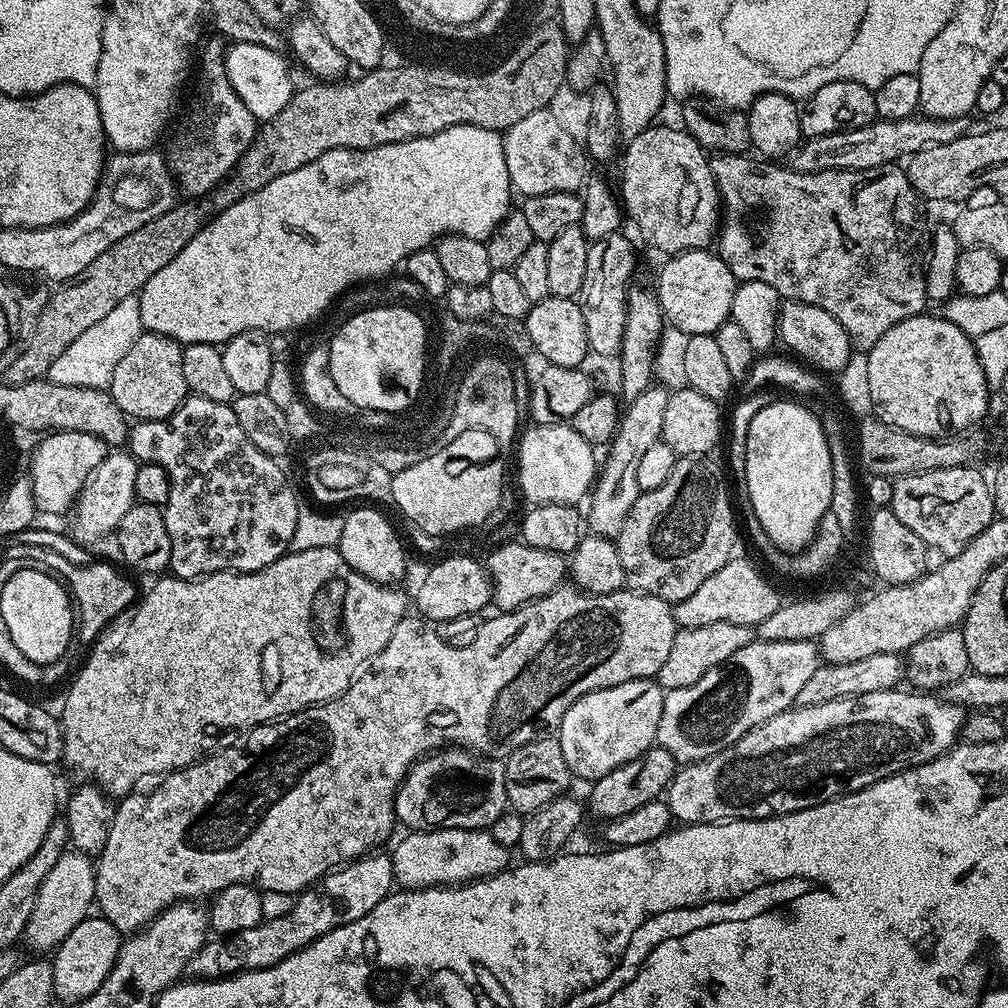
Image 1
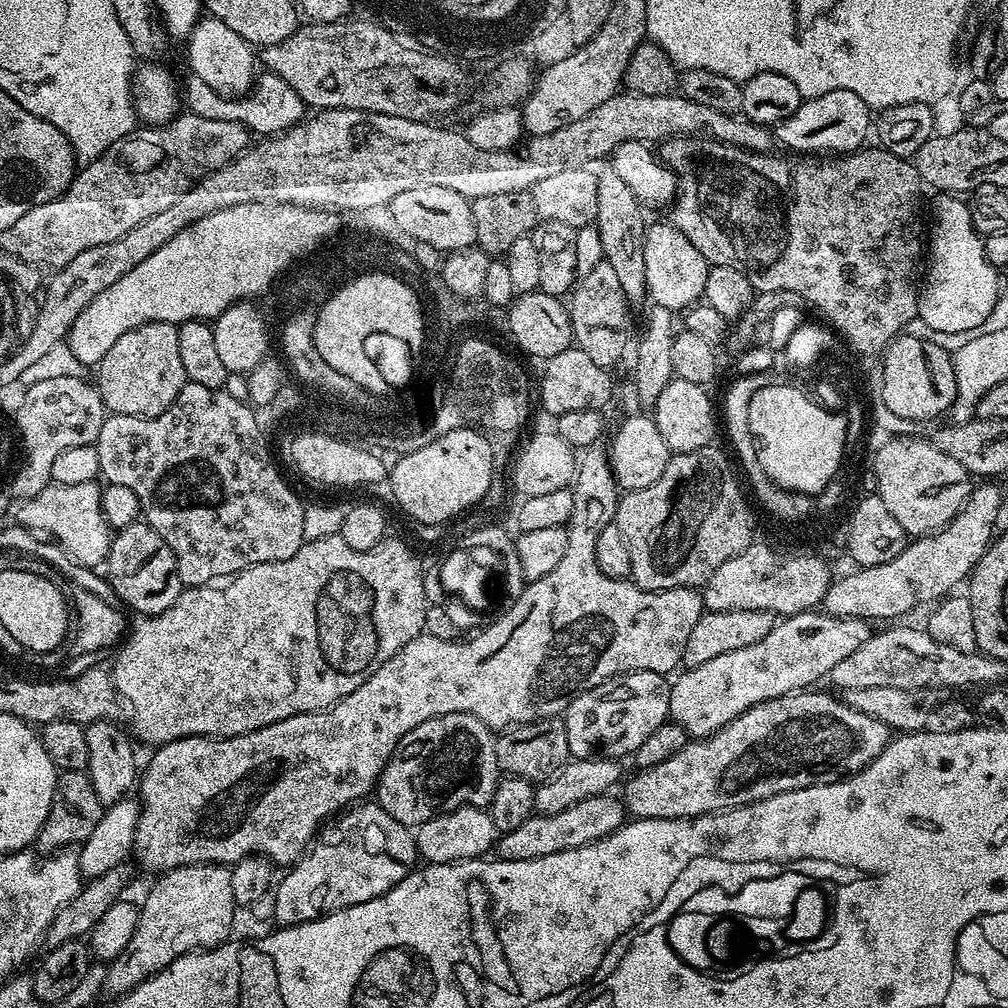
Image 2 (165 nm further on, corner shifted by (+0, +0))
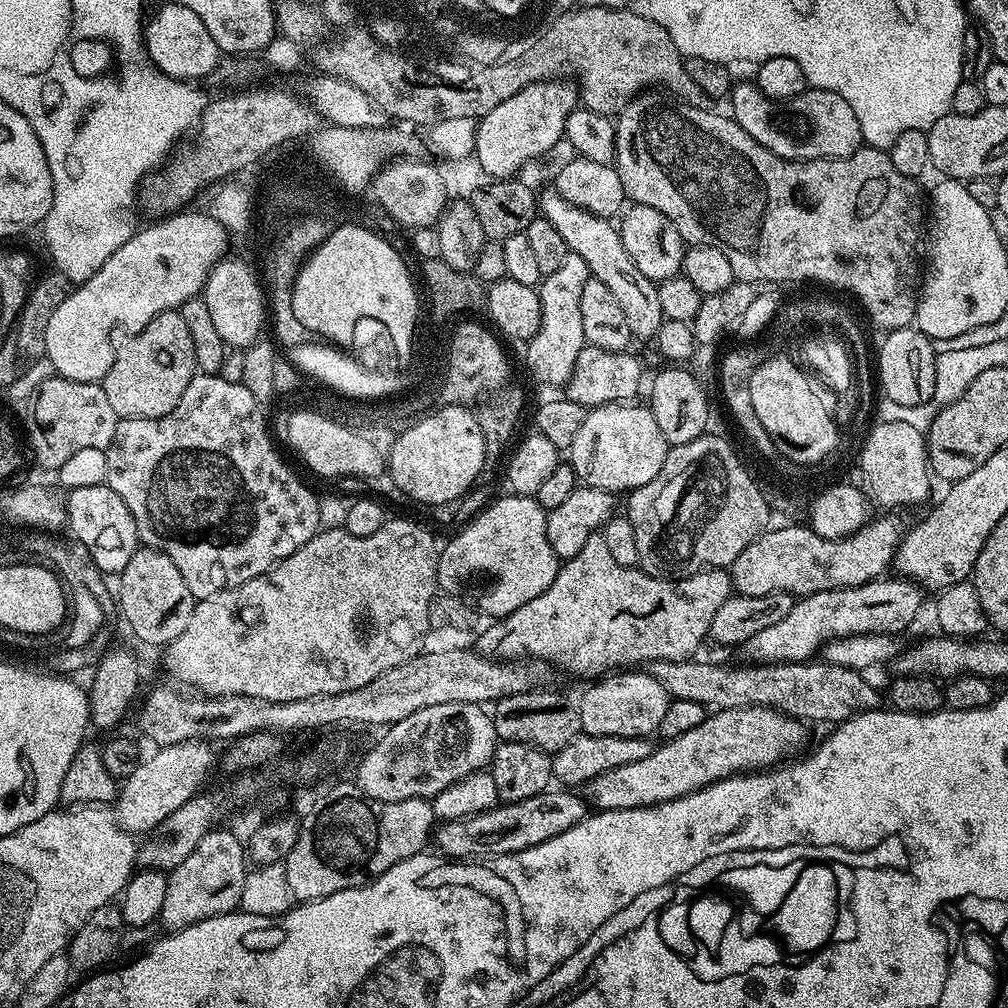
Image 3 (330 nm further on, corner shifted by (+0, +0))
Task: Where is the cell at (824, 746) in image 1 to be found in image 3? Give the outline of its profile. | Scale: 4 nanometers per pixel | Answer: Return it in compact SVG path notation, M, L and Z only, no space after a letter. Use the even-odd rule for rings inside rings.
M772 708L712 712L705 715L704 721L694 726L694 730L653 747L642 762L614 766L614 770L590 778L590 782L583 785L582 795L600 812L649 808L652 804L677 800L728 776L772 770L799 757L809 747L808 728L805 721L795 720Z

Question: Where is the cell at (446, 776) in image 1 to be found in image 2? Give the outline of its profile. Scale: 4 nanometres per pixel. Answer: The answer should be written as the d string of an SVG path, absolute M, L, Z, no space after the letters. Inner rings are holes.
M465 712L442 714L438 718L430 718L422 722L422 726L414 726L410 734L398 742L394 754L386 762L382 774L374 789L375 803L379 804L390 818L398 818L398 822L409 826L419 826L430 822L430 818L442 812L453 812L456 808L487 809L494 798L496 783L500 781L502 769L496 757L496 736L483 720L474 718Z

